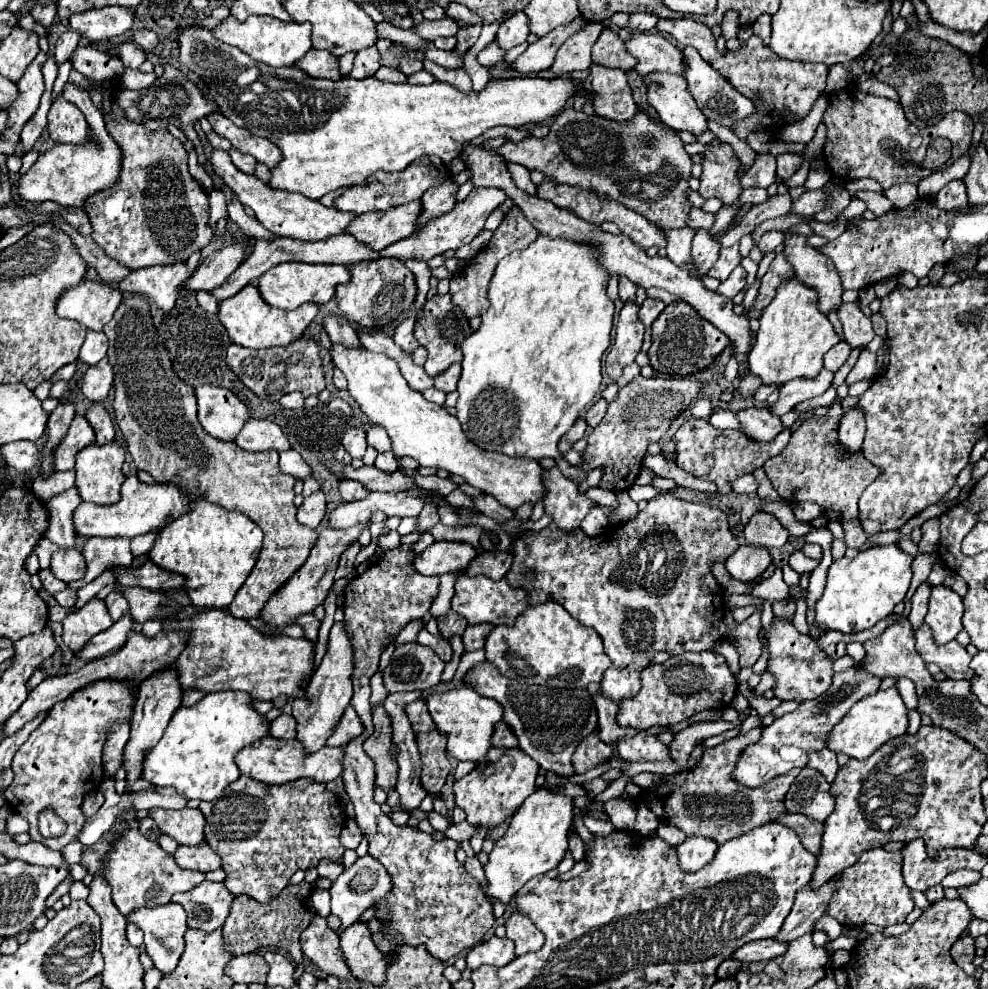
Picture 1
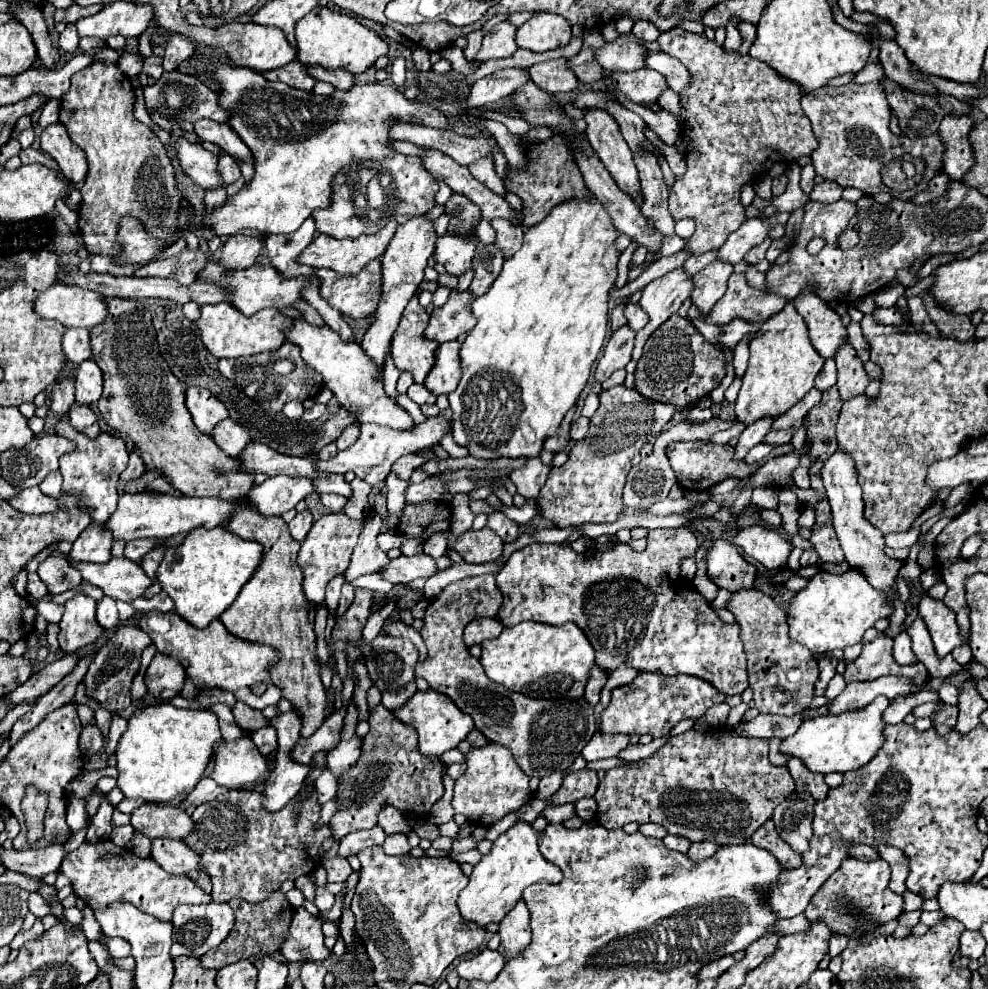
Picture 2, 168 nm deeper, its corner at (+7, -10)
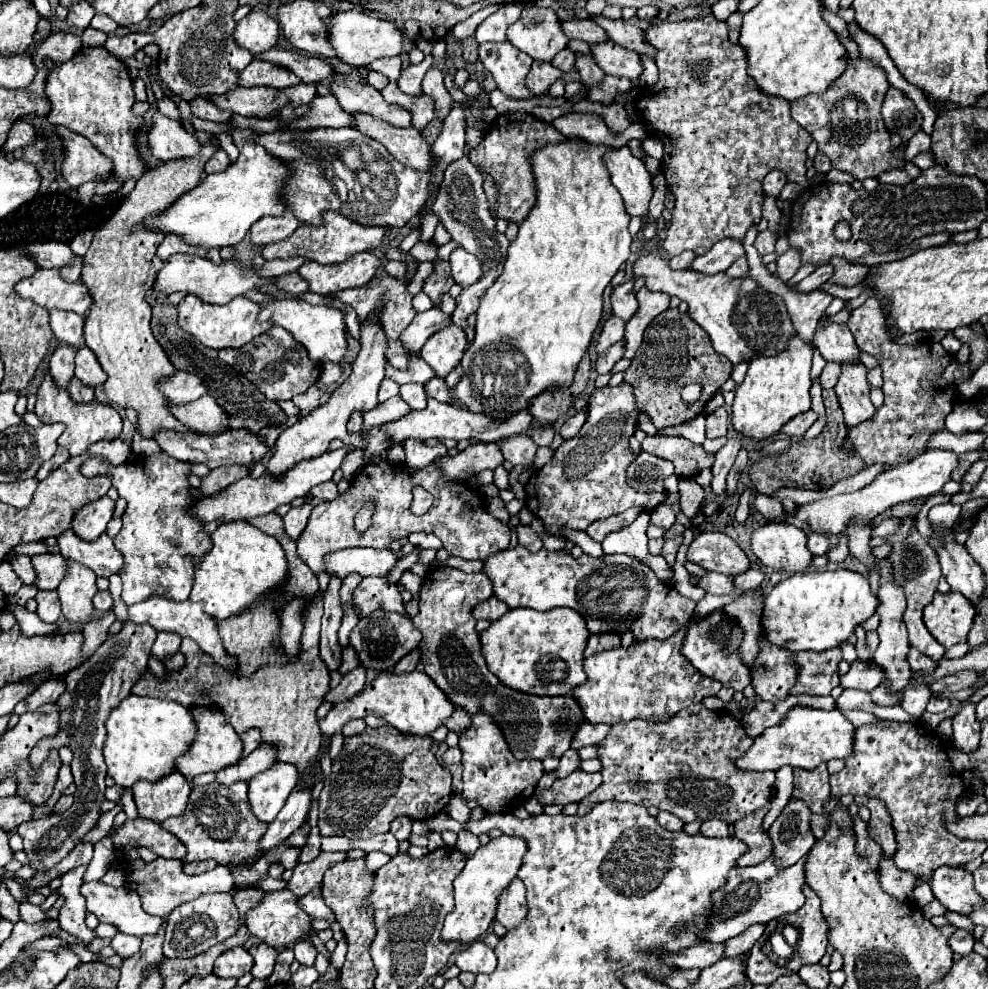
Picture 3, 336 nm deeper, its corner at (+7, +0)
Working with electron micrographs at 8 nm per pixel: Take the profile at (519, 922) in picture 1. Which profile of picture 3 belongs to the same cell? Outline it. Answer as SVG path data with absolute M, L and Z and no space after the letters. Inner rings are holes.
M513 878L513 882L499 896L495 920L501 922L507 930L513 930L513 926L517 926L517 922L521 922L525 912L527 912L525 886L519 878Z

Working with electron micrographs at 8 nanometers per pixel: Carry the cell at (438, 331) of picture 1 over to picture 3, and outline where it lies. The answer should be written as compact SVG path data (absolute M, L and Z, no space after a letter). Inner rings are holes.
M383 274L381 278L373 278L371 282L367 282L365 286L359 286L359 288L349 288L349 290L341 290L337 294L337 298L343 302L343 304L349 304L355 312L357 312L357 318L359 322L363 322L369 314L373 314L373 310L377 312L377 320L387 336L387 362L395 368L401 368L405 370L407 364L409 364L409 354L405 354L405 348L401 346L401 332L409 326L409 322L415 318L415 310L411 308L411 294L407 292L407 286L405 282L401 282L399 278L393 278L389 274Z

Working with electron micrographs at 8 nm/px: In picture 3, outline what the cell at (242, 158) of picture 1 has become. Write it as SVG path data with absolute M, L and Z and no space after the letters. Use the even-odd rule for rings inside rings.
M219 150L217 154L211 156L211 160L205 164L205 172L207 174L213 174L213 172L221 172L221 170L227 170L229 166L229 156L225 154L225 150Z

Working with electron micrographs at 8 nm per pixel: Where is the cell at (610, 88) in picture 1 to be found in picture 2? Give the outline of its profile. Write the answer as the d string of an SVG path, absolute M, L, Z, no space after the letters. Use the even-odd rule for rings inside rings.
M585 108L587 130L585 136L591 148L597 152L605 168L611 172L613 180L623 192L627 192L637 206L641 206L641 188L637 180L637 168L633 164L633 154L621 136L619 124L603 108Z

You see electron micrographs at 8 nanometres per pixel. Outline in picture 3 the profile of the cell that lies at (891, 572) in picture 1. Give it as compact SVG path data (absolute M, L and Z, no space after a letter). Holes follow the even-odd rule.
M851 570L799 572L781 580L765 598L761 628L773 646L801 652L825 652L847 640L855 628L877 610L879 600L871 594L865 576Z

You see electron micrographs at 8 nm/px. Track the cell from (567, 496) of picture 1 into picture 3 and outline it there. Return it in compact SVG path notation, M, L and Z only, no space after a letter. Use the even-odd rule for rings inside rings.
M519 434L519 436L503 438L501 440L501 452L503 452L505 460L511 462L513 466L523 464L529 474L535 470L533 468L533 458L535 458L535 452L537 452L537 444L529 436Z

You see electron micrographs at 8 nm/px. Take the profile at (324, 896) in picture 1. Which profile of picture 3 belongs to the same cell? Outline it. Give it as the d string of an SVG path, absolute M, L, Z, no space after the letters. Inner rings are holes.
M321 852L313 862L297 864L293 868L293 876L287 882L287 888L297 898L301 898L301 896L305 896L311 890L321 886L321 880L323 880L323 874L325 874L327 868L331 868L333 864L343 862L343 860L345 860L345 852L333 852L333 854L331 852Z

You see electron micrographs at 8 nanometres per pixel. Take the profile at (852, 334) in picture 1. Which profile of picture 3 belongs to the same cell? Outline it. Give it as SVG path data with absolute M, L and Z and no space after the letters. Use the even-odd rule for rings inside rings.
M863 364L843 366L835 392L847 426L853 428L873 418L875 406L869 400L869 390L871 388L867 382L867 368Z

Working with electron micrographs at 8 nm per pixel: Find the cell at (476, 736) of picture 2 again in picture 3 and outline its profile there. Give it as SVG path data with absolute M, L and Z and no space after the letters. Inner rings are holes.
M457 706L455 712L453 712L443 724L445 724L449 730L453 730L453 732L459 734L461 730L465 730L465 726L469 726L469 714Z

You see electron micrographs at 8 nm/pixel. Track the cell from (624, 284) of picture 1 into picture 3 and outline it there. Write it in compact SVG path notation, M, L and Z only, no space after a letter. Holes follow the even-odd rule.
M611 316L609 320L605 320L605 324L601 328L601 334L599 334L599 340L597 340L597 346L595 346L597 354L605 352L609 346L623 340L623 328L625 328L625 322L617 316Z

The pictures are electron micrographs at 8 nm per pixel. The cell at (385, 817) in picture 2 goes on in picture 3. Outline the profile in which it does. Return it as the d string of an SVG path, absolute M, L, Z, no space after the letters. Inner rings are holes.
M395 818L393 824L391 824L393 836L395 836L399 842L401 842L401 840L409 840L409 836L411 836L411 824L413 824L413 822L409 822L409 818Z

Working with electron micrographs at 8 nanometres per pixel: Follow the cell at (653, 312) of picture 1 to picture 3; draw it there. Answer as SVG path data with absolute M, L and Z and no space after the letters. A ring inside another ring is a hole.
M633 280L623 282L619 286L613 288L611 292L611 306L613 306L613 314L621 320L629 320L635 312L637 312L637 300L635 300L635 292L633 292Z

